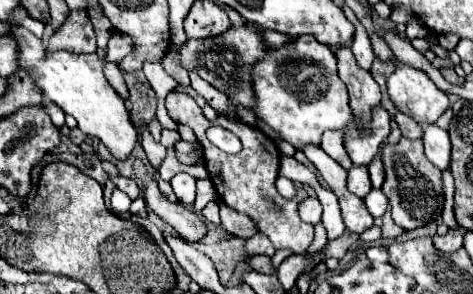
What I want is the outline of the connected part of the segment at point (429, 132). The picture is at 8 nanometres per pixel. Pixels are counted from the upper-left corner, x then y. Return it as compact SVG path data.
M429 124L423 128L423 144L425 144L425 156L439 168L449 168L451 158L451 142L449 134L441 130L437 124Z

